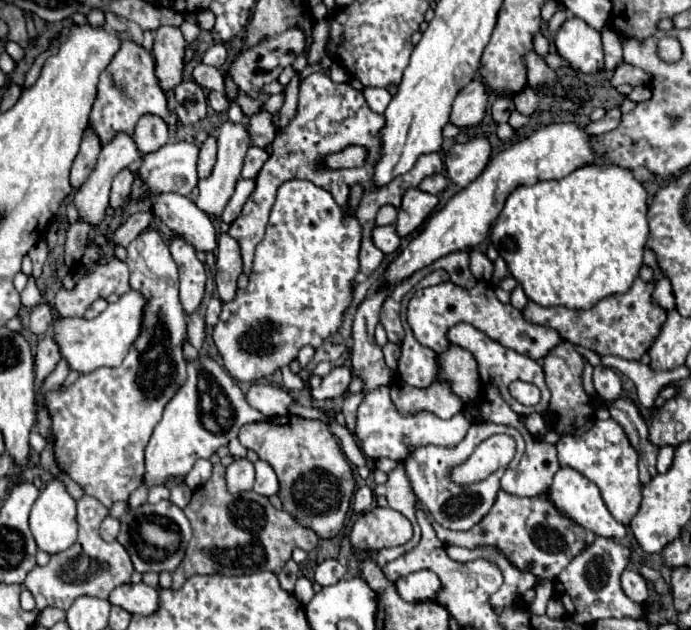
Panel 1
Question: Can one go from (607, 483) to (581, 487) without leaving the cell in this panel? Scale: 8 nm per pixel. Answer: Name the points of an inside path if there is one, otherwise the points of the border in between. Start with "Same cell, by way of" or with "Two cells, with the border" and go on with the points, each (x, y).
Two cells, with the border (564, 466), (571, 467), (583, 473), (584, 477), (590, 478), (590, 481), (595, 483), (598, 489), (600, 489), (602, 499), (610, 511)

